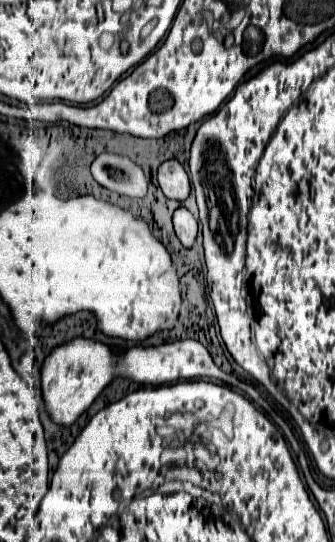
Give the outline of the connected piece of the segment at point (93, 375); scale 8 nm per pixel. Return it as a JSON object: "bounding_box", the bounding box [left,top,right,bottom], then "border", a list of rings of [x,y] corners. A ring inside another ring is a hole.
{"bounding_box":[41,336,259,426],"border":[[[75,336],[73,340],[55,346],[43,360],[41,392],[43,392],[45,410],[55,424],[71,426],[97,400],[103,388],[107,388],[115,378],[121,376],[139,384],[153,384],[153,386],[163,386],[189,378],[215,378],[231,388],[241,390],[253,402],[257,402],[259,396],[259,392],[253,386],[219,370],[211,360],[207,348],[197,340],[177,340],[159,346],[131,346],[127,350],[117,350],[99,340],[95,342],[93,338]]]}

